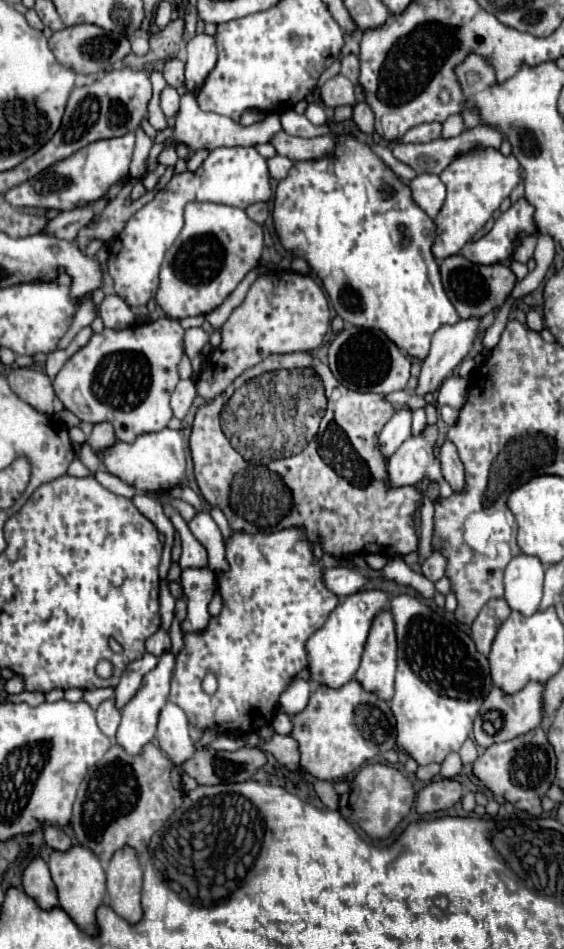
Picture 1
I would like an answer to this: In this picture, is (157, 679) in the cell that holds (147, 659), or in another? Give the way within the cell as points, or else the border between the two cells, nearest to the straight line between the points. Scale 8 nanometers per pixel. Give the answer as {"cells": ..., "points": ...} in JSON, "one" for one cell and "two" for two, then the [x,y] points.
{"cells":"two","points":[[121,711],[138,693],[138,690],[143,688],[146,674],[156,668],[159,659]]}

